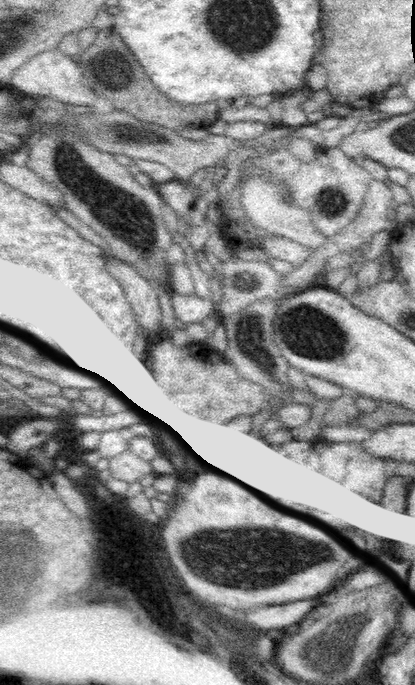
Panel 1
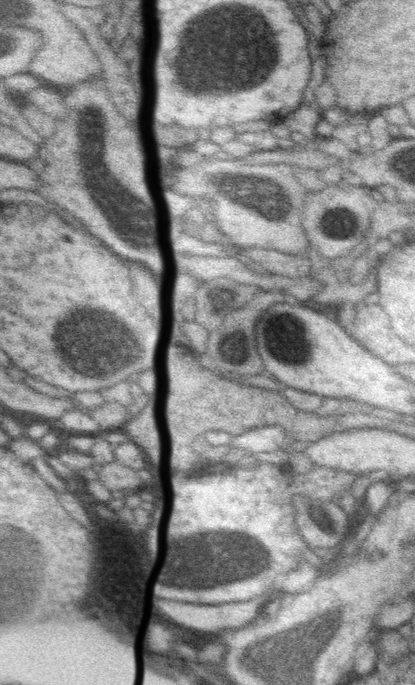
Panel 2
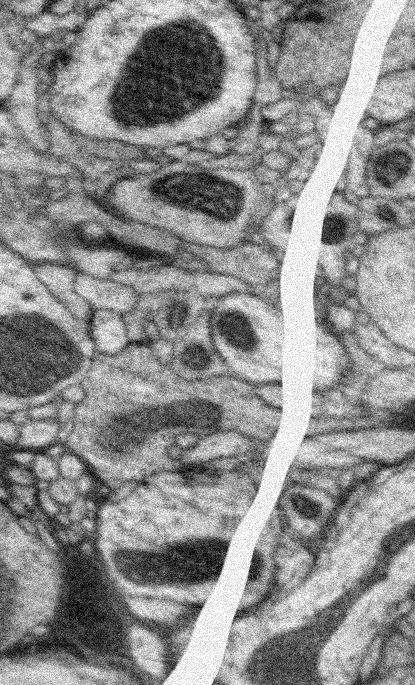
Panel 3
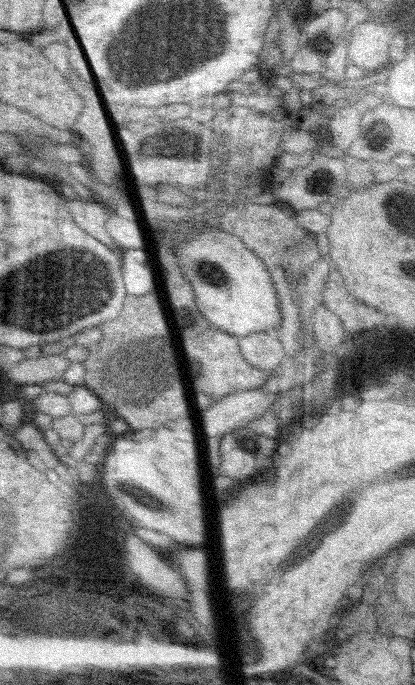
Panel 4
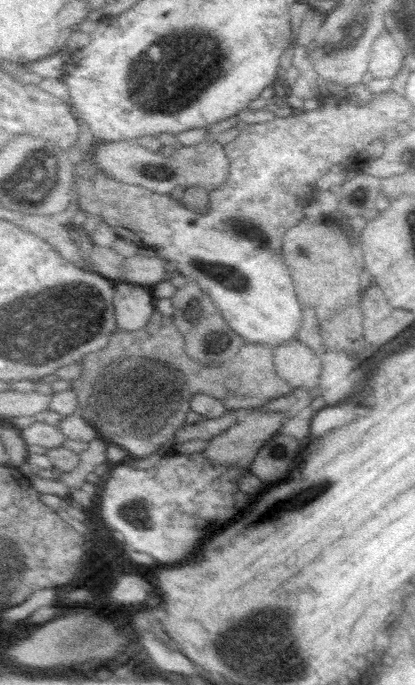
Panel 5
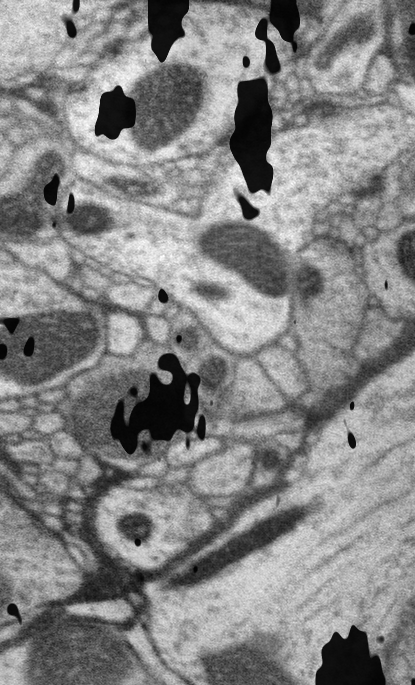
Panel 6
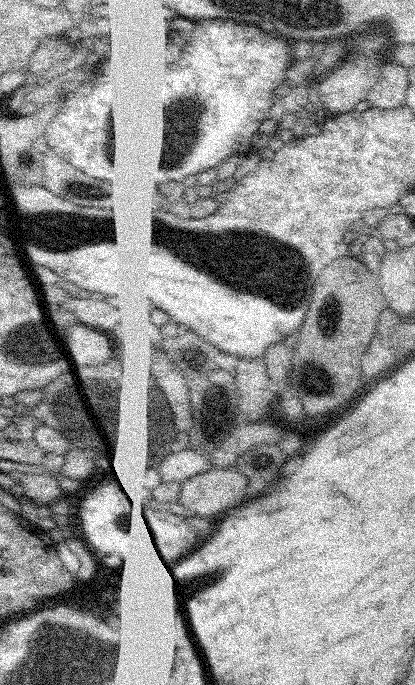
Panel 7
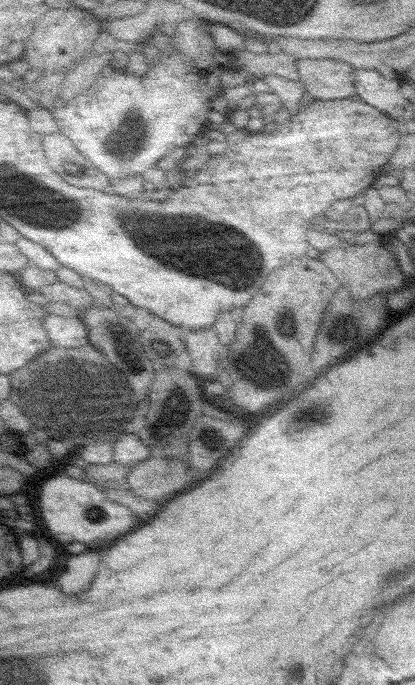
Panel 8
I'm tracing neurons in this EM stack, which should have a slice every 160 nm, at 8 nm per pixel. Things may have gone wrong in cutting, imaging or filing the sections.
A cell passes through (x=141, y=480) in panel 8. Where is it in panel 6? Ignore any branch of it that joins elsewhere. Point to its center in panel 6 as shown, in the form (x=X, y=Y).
(x=227, y=473)

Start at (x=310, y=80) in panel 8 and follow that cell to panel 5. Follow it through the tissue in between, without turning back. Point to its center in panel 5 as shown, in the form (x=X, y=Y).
(x=386, y=59)

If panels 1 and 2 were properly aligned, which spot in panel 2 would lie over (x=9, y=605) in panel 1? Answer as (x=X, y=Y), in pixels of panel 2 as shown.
(x=9, y=607)

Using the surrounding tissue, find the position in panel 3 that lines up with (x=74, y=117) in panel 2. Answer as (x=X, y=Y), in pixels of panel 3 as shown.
(x=2, y=141)

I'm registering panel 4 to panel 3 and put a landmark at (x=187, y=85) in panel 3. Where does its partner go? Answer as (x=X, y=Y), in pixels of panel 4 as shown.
(x=202, y=40)

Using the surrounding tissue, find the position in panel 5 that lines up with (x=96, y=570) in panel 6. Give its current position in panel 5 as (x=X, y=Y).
(x=92, y=547)

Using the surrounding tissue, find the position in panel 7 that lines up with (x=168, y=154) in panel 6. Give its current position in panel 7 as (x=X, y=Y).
(x=191, y=169)

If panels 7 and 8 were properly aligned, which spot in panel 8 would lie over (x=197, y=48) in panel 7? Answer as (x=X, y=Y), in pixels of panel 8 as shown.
(x=165, y=36)

